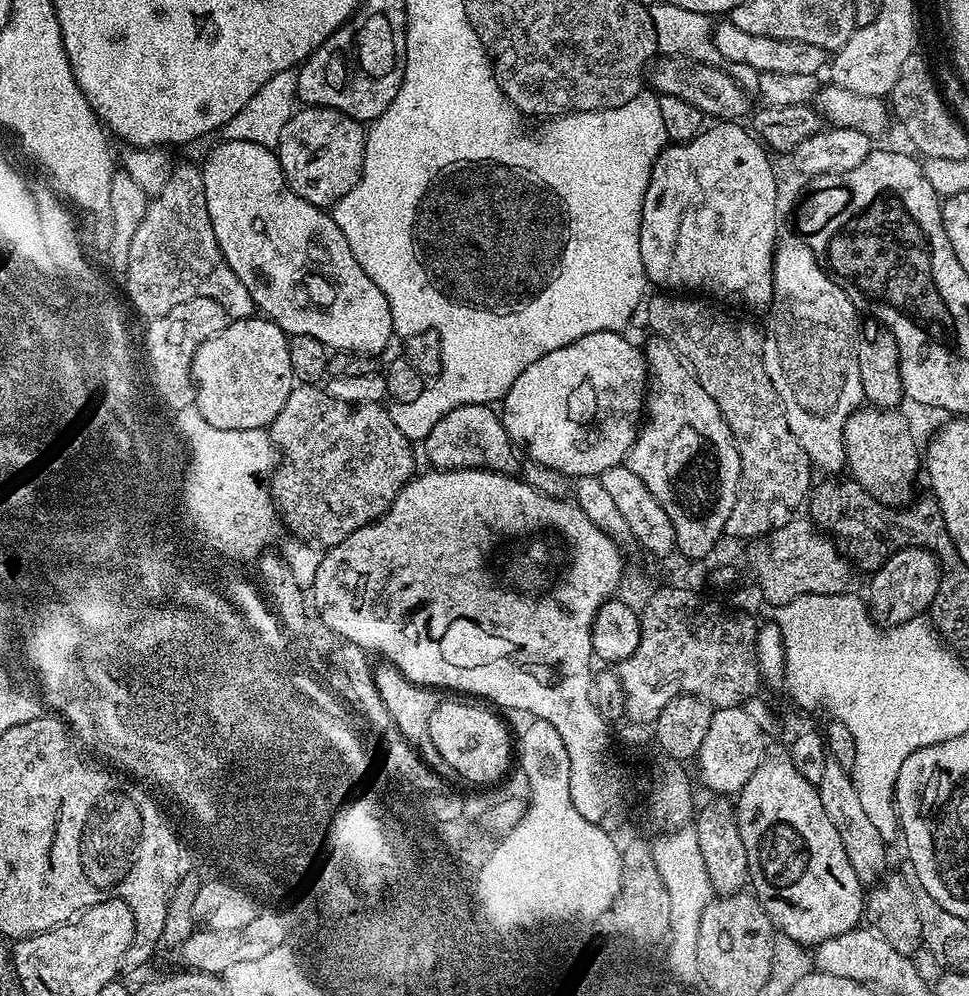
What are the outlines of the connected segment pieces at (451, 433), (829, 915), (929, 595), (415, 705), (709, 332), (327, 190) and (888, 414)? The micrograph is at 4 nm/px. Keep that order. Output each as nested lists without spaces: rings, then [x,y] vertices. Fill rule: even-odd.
[[[459,404],[450,410],[450,414],[441,418],[422,441],[422,448],[432,463],[429,465],[442,472],[482,468],[489,472],[515,473],[518,468],[518,452],[506,434],[501,413],[494,409],[492,404]]]
[[[769,743],[765,747],[762,762],[758,762],[758,770],[754,770],[754,774],[750,774],[750,782],[746,782],[746,786],[740,789],[734,803],[736,805],[738,834],[742,834],[742,846],[746,846],[750,888],[756,899],[764,905],[766,914],[772,919],[773,929],[777,933],[788,936],[801,946],[807,946],[807,944],[815,946],[826,942],[826,938],[838,938],[838,934],[846,934],[861,923],[866,903],[865,885],[860,883],[858,874],[854,874],[854,866],[850,866],[850,858],[846,858],[846,846],[842,846],[842,838],[838,838],[838,830],[834,826],[834,822],[830,822],[830,817],[826,815],[826,809],[822,806],[819,787],[806,782],[806,778],[802,778],[802,774],[798,774],[798,770],[794,767],[791,751],[785,745],[783,748],[780,744]]]
[[[924,548],[898,550],[877,572],[871,573],[869,580],[872,581],[868,584],[866,603],[872,610],[888,608],[889,625],[915,620],[931,609],[934,594],[938,594],[940,573],[940,563],[932,552],[927,552]]]
[[[380,662],[380,665],[377,663],[372,676],[387,714],[401,732],[404,742],[409,744],[411,751],[444,780],[455,781],[456,771],[448,765],[446,758],[442,758],[442,754],[438,754],[438,746],[434,746],[434,741],[430,738],[430,714],[434,714],[436,709],[437,693],[431,687],[408,680],[402,670],[387,662]]]
[[[680,294],[656,295],[660,296],[647,301],[648,324],[653,328],[651,331],[664,340],[669,340],[684,357],[684,361],[698,378],[702,390],[706,390],[706,394],[714,398],[722,418],[728,423],[732,437],[736,439],[740,459],[740,487],[736,489],[734,510],[730,510],[730,518],[726,518],[724,536],[737,536],[740,540],[748,540],[751,536],[767,537],[788,523],[795,513],[792,511],[799,504],[801,507],[805,503],[814,484],[814,469],[809,464],[808,455],[804,453],[802,446],[798,446],[798,438],[790,434],[784,407],[764,369],[764,333],[759,327],[755,328],[750,321],[739,320],[738,317],[723,312],[728,310],[715,303],[703,304],[700,301],[703,299],[685,298]]]
[[[304,106],[293,112],[282,130],[278,155],[294,194],[321,210],[335,205],[364,173],[365,135],[366,128],[361,121],[333,108]]]
[[[861,406],[855,412],[850,414],[850,418],[846,418],[844,423],[844,462],[846,472],[851,479],[858,482],[858,486],[862,486],[862,490],[866,490],[866,494],[870,494],[870,498],[874,498],[878,502],[882,502],[888,508],[906,508],[911,505],[916,492],[916,475],[922,472],[922,448],[916,445],[916,436],[912,433],[912,424],[903,416],[903,411],[894,408],[873,408],[871,406]]]

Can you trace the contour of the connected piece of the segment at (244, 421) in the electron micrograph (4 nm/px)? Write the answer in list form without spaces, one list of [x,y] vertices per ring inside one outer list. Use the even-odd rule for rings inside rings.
[[[249,318],[232,320],[220,332],[206,338],[192,356],[192,381],[196,386],[195,406],[210,422],[210,426],[218,426],[218,430],[254,430],[267,429],[282,414],[282,406],[286,406],[286,398],[290,398],[294,387],[294,377],[290,366],[290,350],[288,349],[288,333],[267,318]]]

